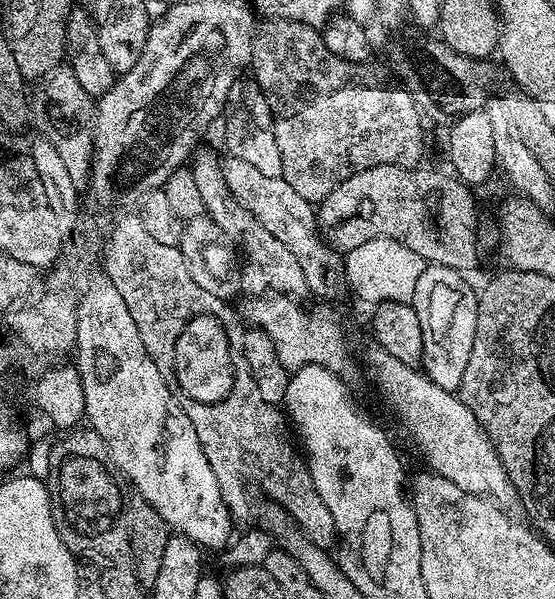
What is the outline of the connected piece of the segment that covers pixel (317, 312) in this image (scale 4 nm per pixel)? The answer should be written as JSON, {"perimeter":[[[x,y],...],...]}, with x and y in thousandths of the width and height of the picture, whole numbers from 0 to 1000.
{"perimeter":[[[488,487],[479,494],[452,494],[434,516],[434,531],[447,546],[476,551],[499,581],[499,594],[519,621],[544,611],[580,611],[584,618],[618,621],[632,604],[632,584],[625,579],[625,558],[618,538],[604,526],[602,509],[568,508],[544,518],[530,496],[508,487]]]}

